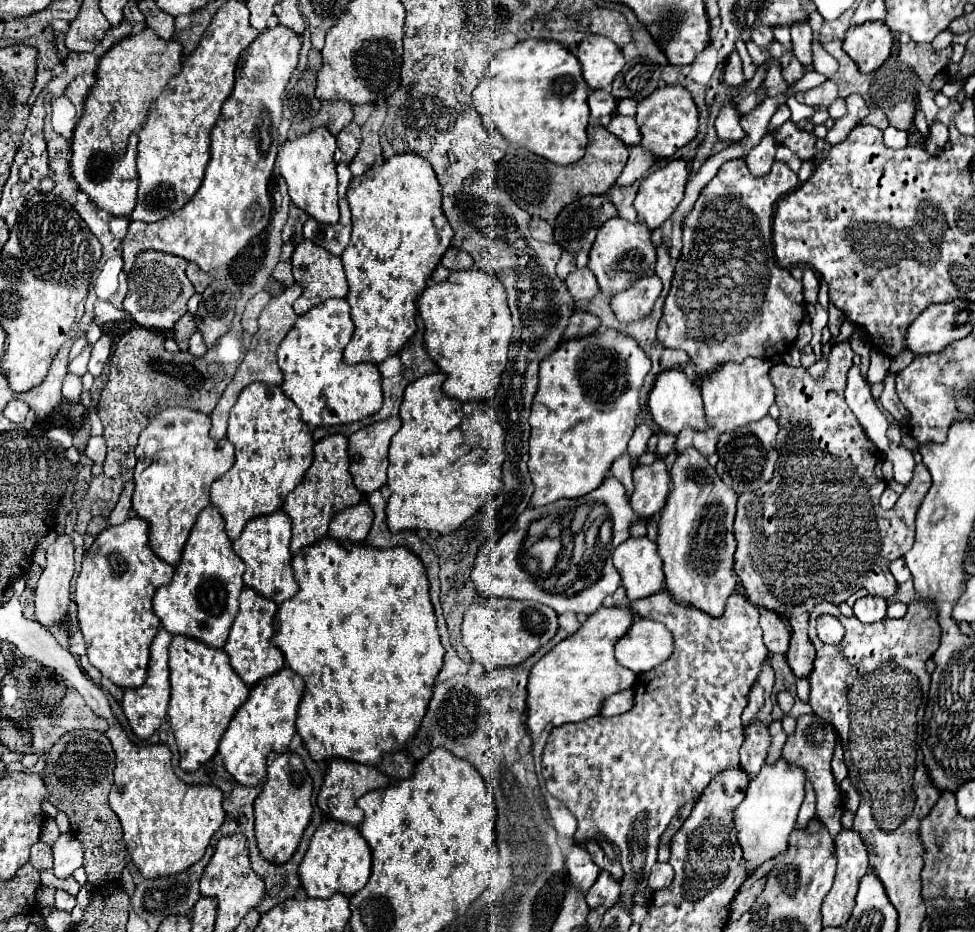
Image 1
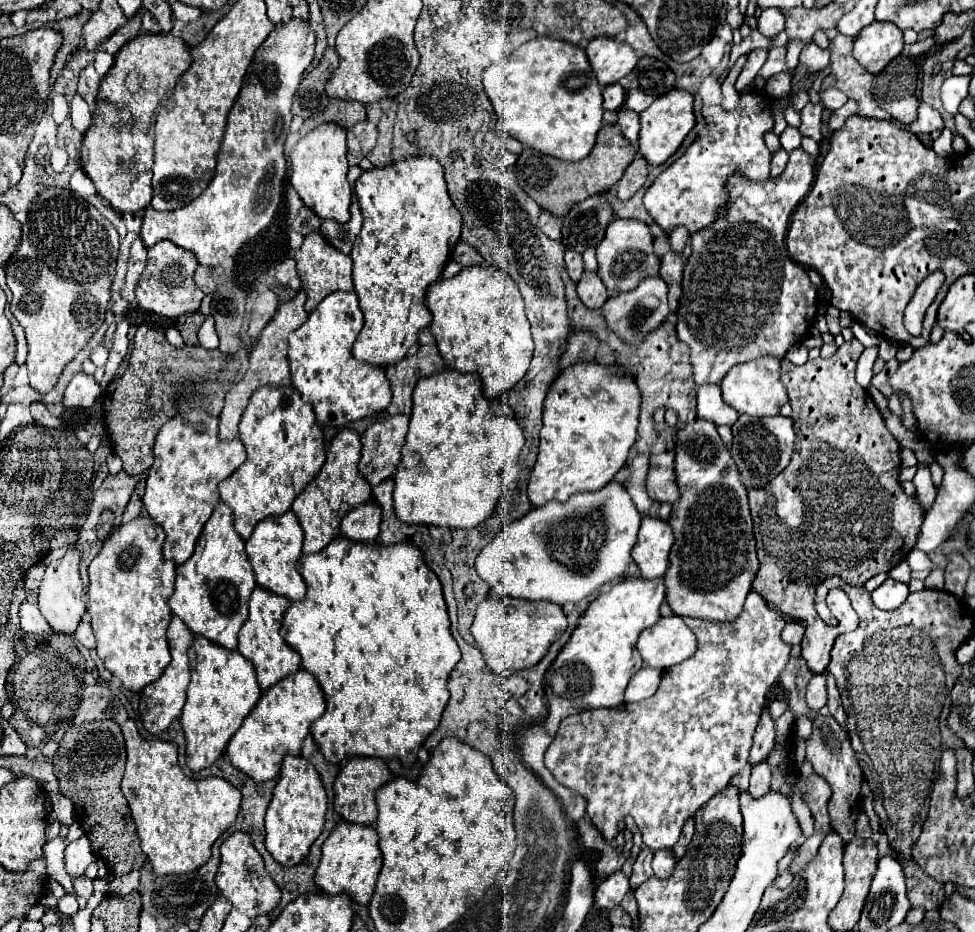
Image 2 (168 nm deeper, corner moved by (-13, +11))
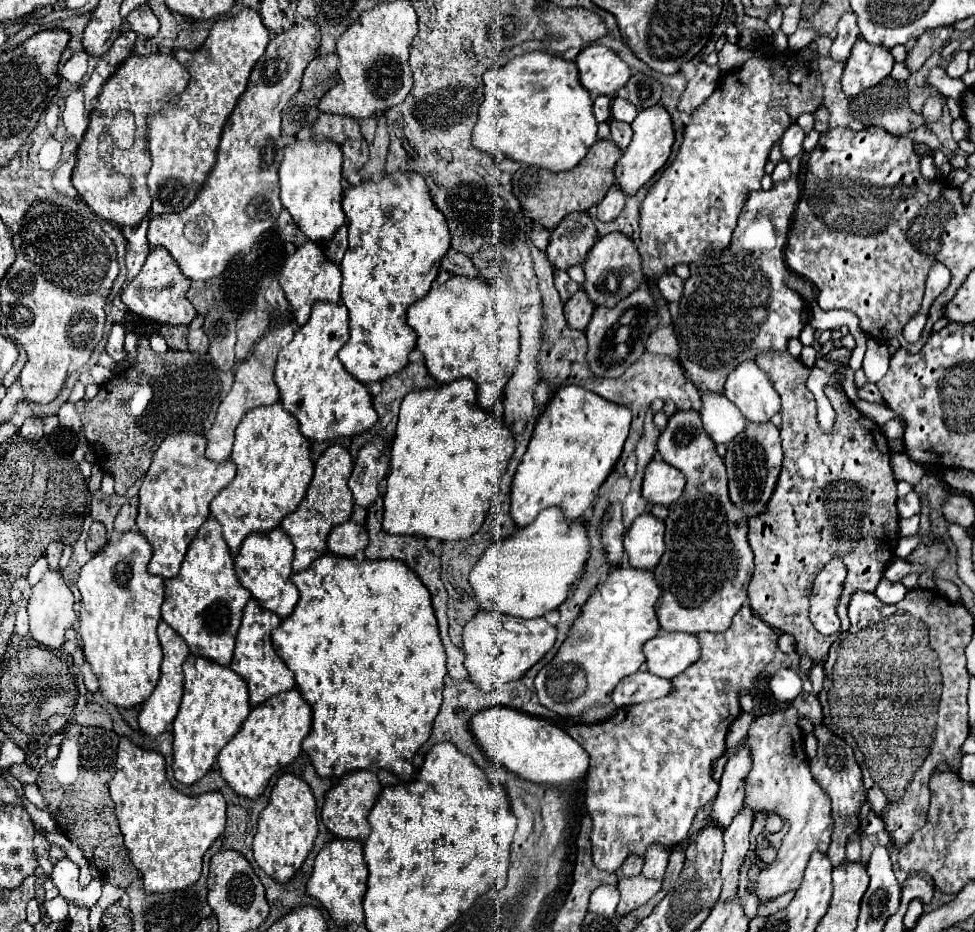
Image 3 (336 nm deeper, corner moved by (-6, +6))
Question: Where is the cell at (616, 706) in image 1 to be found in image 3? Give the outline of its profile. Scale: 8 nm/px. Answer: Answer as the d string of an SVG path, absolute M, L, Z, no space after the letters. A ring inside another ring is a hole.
M636 671L634 675L618 683L618 687L612 693L612 701L616 703L616 707L626 707L626 705L664 697L670 691L672 691L672 685L668 679L650 675L648 671Z

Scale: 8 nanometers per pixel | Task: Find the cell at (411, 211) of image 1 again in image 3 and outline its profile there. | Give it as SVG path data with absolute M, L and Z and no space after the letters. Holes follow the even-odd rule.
M414 171L386 175L382 181L362 181L344 191L342 209L348 219L348 251L339 264L342 269L342 303L350 313L350 339L338 357L346 371L370 385L382 381L408 365L408 355L416 347L416 331L406 321L408 307L422 299L438 275L440 261L450 249L450 231L444 215L434 207L426 179Z

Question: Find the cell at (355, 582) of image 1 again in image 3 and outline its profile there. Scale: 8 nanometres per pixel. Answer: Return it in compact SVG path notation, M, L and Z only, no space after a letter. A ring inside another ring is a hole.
M324 553L322 557L318 557L306 571L292 573L290 581L298 587L300 601L294 607L292 615L282 619L282 623L272 631L272 643L274 643L274 649L278 651L278 655L288 665L288 669L294 673L294 679L302 691L302 697L310 703L310 707L314 711L312 731L302 741L302 751L310 757L310 761L320 777L342 777L348 771L356 771L356 769L370 769L370 771L388 769L394 775L398 775L400 780L412 781L416 777L413 765L414 753L430 737L432 721L436 719L440 705L442 705L442 689L444 689L442 679L446 675L446 653L444 653L444 647L442 647L442 641L438 635L438 623L436 623L434 609L432 609L430 591L426 591L424 583L418 577L414 577L414 573L402 561L396 561L396 559L356 561L350 557L330 555L330 553Z

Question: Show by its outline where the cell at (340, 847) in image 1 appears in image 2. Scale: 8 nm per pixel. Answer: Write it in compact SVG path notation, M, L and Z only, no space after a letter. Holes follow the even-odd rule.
M351 822L337 824L329 838L323 842L323 854L315 872L315 884L327 894L347 894L357 904L369 904L375 890L375 880L383 864L377 840L377 832L371 826Z

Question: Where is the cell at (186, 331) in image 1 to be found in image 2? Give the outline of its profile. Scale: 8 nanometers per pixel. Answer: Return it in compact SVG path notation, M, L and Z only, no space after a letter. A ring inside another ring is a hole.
M193 312L193 314L177 318L175 326L181 332L185 344L197 344L197 330L199 330L203 320L205 320L205 316L201 312Z

